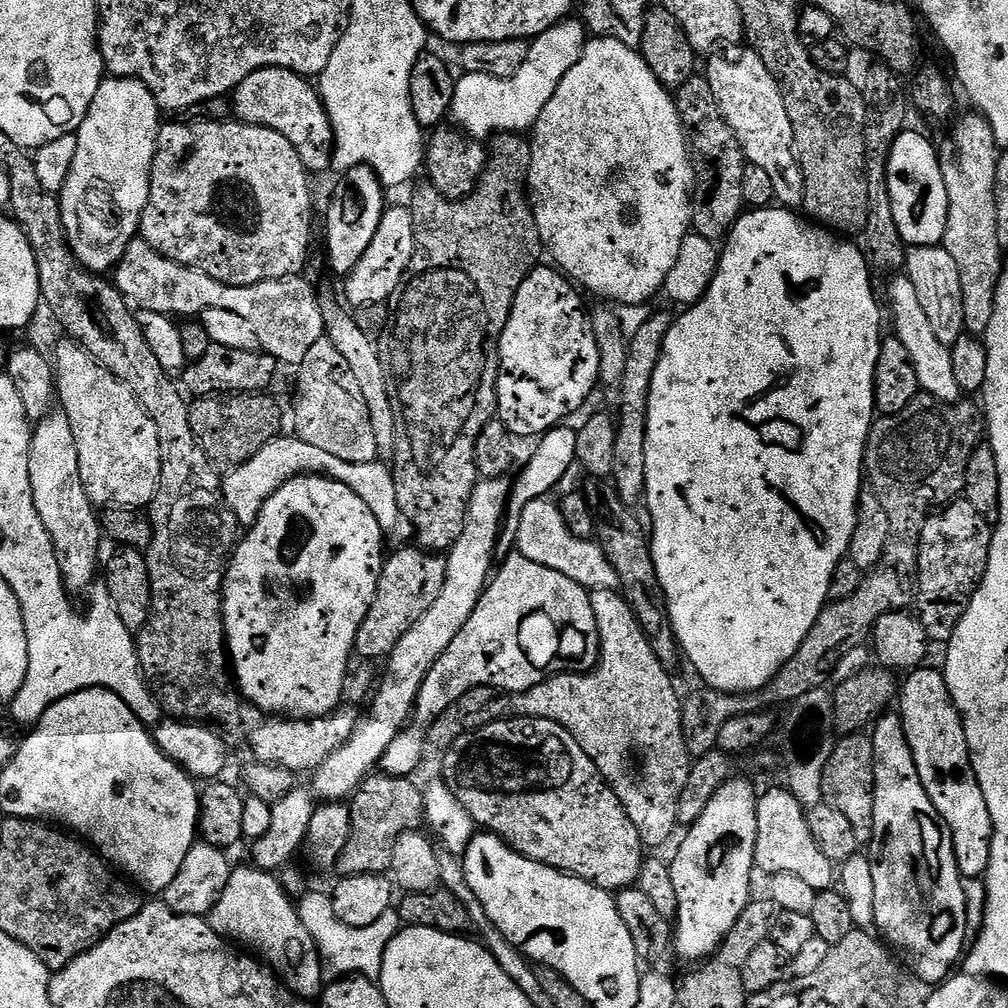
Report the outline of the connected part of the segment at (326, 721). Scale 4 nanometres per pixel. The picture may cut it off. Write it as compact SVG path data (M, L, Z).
M341 706L330 714L320 716L316 720L297 722L291 718L268 718L248 736L248 744L252 747L251 759L257 764L270 766L286 766L286 770L297 774L311 774L316 771L338 746L342 746L354 734L362 719L361 709L356 706Z

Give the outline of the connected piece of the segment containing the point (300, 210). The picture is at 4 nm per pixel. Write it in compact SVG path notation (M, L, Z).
M232 118L192 120L187 123L165 123L160 129L152 163L150 198L140 219L139 235L166 258L210 274L210 278L218 278L218 282L226 282L230 286L254 286L267 280L285 280L287 276L300 276L304 263L308 260L308 239L312 236L312 192L308 189L310 174L304 168L302 158L298 158L298 150L294 150L294 146L290 146L290 142L274 130L253 124L241 124Z

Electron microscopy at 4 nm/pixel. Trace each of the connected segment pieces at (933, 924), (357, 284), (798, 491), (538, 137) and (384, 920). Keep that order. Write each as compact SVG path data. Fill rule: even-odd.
M890 715L880 716L870 732L874 746L874 828L868 861L870 871L874 873L875 927L880 928L879 935L893 949L901 948L912 959L911 967L917 980L923 980L928 986L936 986L952 975L966 952L970 933L966 918L965 879L960 875L958 862L954 858L952 835L948 833L934 802L930 802L918 778L914 754L910 750L910 742L906 742L900 717Z
M385 207L384 217L378 226L378 234L374 234L374 242L366 246L366 254L362 254L358 266L350 277L353 305L361 308L367 304L391 301L403 285L404 273L407 272L414 253L416 253L416 235L411 211L407 207Z
M769 206L767 208L753 208L745 211L736 219L732 231L728 233L722 244L718 270L710 282L703 298L691 306L685 307L681 316L677 315L672 321L672 328L666 334L664 353L658 362L658 370L654 370L654 382L650 386L650 410L648 411L648 425L646 426L646 501L648 512L652 515L650 520L650 543L652 557L658 574L658 582L664 591L664 600L668 603L668 616L672 619L672 629L676 635L676 642L685 661L692 663L692 668L701 676L703 683L709 688L717 688L719 692L759 692L778 674L780 667L802 646L802 642L810 634L818 614L829 603L828 591L830 578L840 560L845 559L850 546L850 538L854 534L856 525L856 507L860 504L862 481L865 479L864 448L868 444L868 435L877 415L876 399L874 398L874 370L878 366L878 350L882 339L880 332L880 304L872 293L872 280L867 263L862 262L862 252L859 247L852 244L843 244L839 235L809 222L807 219L796 217L795 211L783 206Z
M598 36L589 39L584 45L582 54L574 66L558 82L558 90L554 90L554 98L546 102L540 117L530 132L532 157L528 167L528 198L534 214L534 222L538 226L540 243L552 255L551 263L569 280L575 282L581 289L589 288L596 296L605 296L613 305L647 304L655 292L664 287L674 262L678 262L678 250L682 250L682 242L690 234L692 227L692 194L696 183L694 160L690 155L688 138L684 124L676 109L673 93L665 88L658 78L654 78L654 70L646 66L644 57L639 51L622 42L614 42L614 38Z
M305 891L299 897L298 907L304 924L310 930L310 934L318 946L322 970L329 981L357 974L379 981L386 946L390 946L390 942L402 928L399 911L389 910L382 914L373 925L359 928L358 926L348 926L339 920L334 912L332 897L327 891Z

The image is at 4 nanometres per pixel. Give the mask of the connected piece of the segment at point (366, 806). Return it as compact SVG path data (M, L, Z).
M372 774L356 789L350 800L350 838L338 865L341 877L384 874L391 869L394 842L398 842L402 834L417 831L425 823L424 794L421 785L414 781L407 776Z

